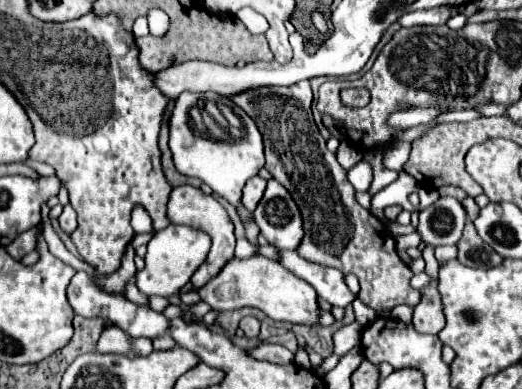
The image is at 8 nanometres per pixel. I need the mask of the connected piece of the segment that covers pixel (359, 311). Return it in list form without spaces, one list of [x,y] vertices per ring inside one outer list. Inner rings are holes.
[[[356,298],[355,301],[353,301],[352,307],[355,313],[356,321],[363,328],[371,325],[371,323],[373,323],[377,318],[375,311],[373,311],[370,307],[367,307],[364,303],[361,303],[359,298]]]

